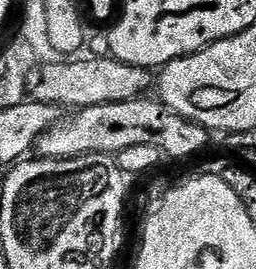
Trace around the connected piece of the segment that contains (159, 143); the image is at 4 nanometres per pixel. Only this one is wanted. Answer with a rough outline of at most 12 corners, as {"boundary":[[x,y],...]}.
{"boundary":[[157,97],[71,113],[39,158],[117,156],[152,144],[190,158],[208,131]]}

